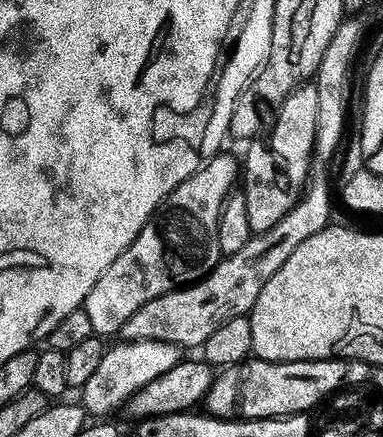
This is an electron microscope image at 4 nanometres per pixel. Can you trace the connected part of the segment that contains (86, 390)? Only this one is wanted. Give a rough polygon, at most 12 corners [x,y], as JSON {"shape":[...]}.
{"shape":[[177,346],[105,348],[82,405],[104,419],[182,360]]}

